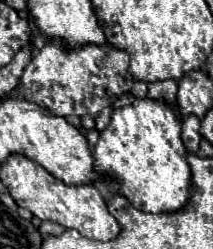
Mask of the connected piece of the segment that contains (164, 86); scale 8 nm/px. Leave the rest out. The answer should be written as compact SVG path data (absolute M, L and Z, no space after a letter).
M162 80L162 82L148 84L148 98L162 100L166 104L176 102L176 92L178 92L178 84L174 80Z

